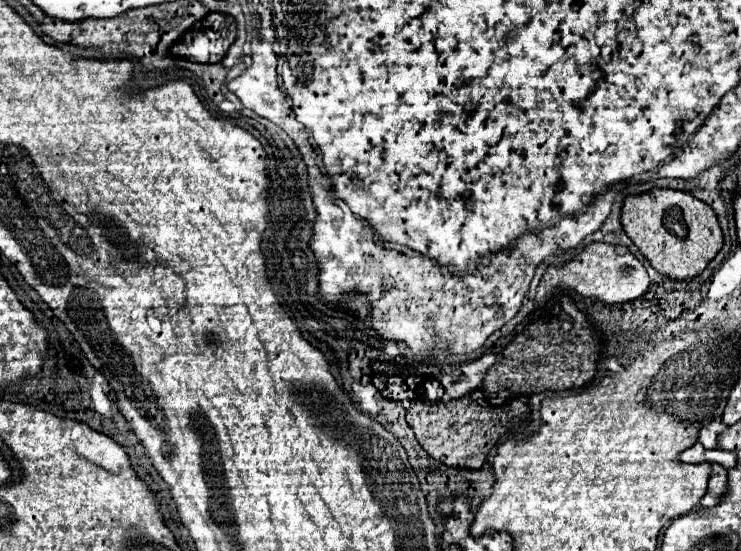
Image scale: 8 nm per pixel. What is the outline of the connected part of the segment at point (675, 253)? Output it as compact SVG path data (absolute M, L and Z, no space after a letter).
M652 188L644 194L628 196L622 204L622 226L628 238L642 250L650 264L678 280L698 276L722 248L722 230L716 212L702 200L682 190Z

